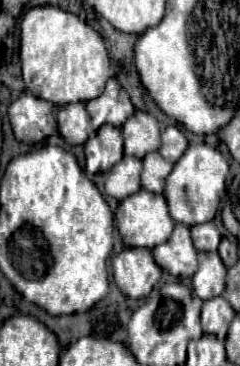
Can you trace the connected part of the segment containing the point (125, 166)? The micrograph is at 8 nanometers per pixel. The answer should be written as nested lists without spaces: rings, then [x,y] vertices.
[[[123,157],[119,165],[113,165],[109,171],[109,177],[105,181],[105,193],[115,199],[125,199],[141,189],[139,185],[139,175],[141,175],[141,159],[137,157]]]

